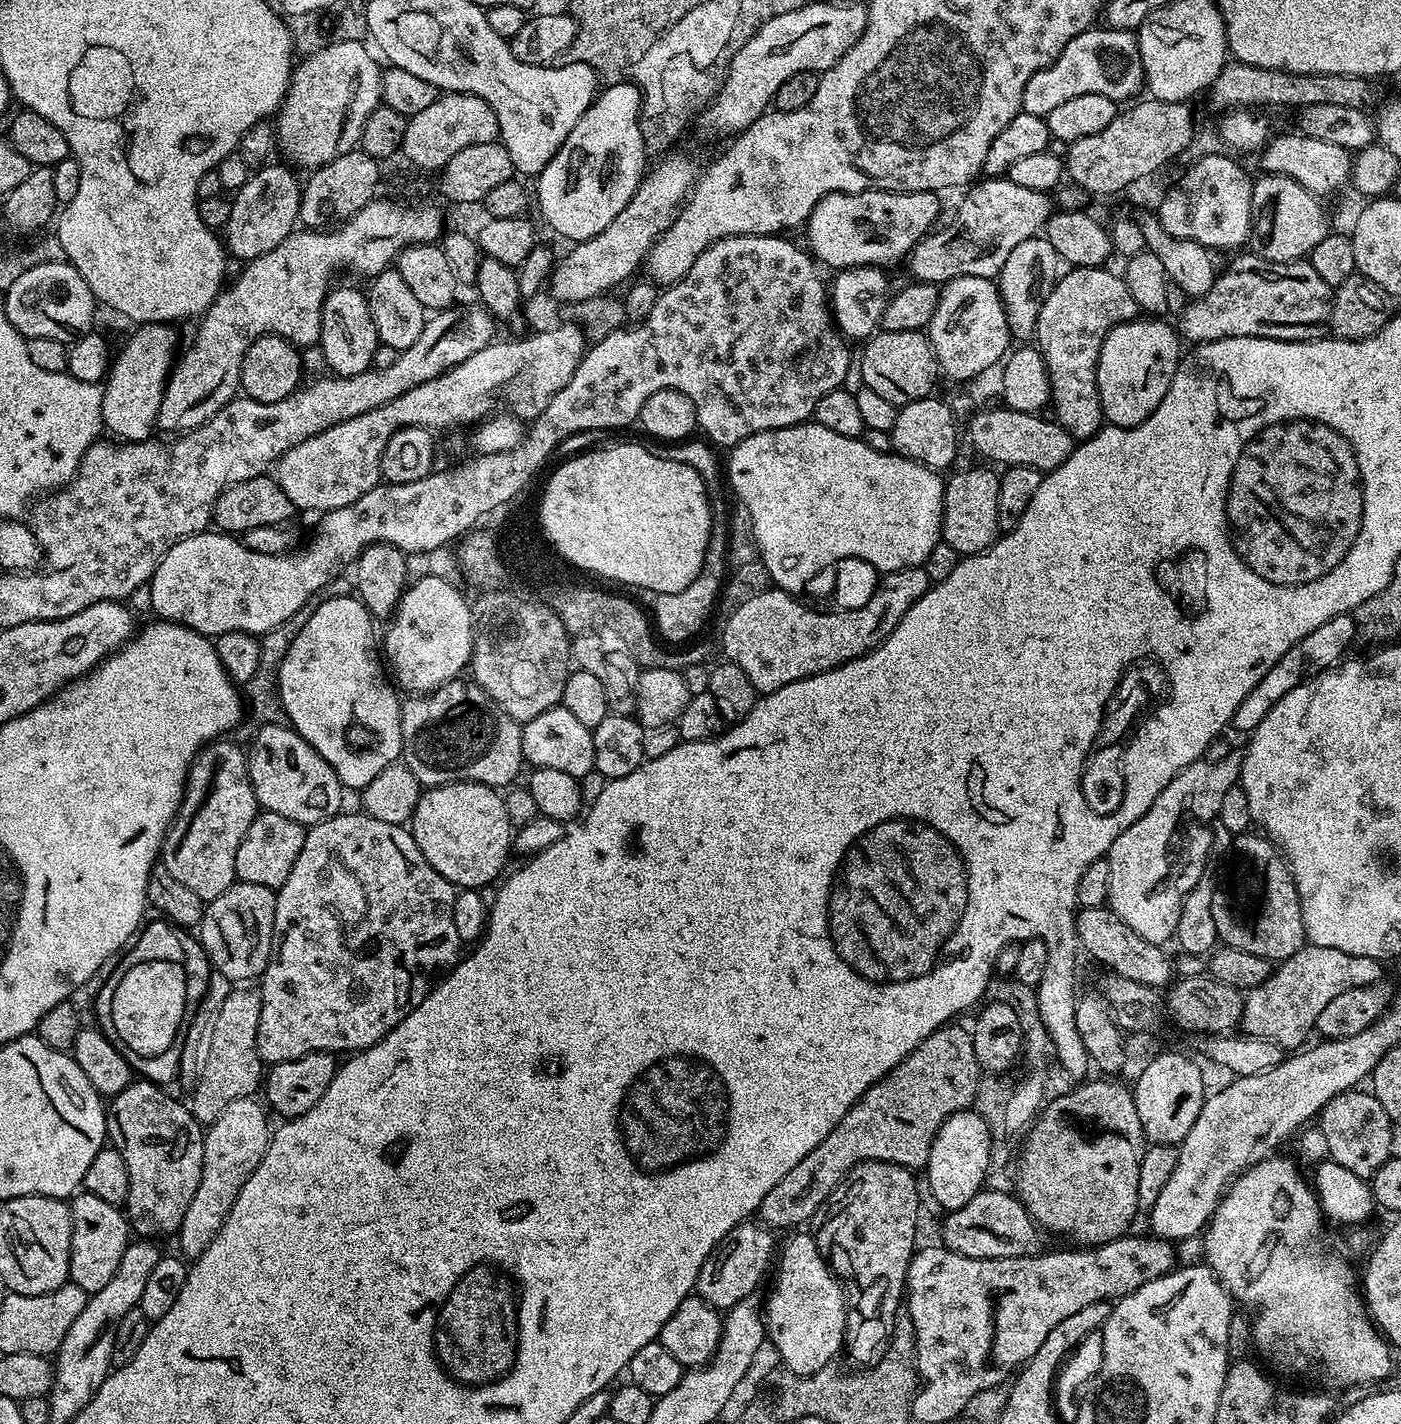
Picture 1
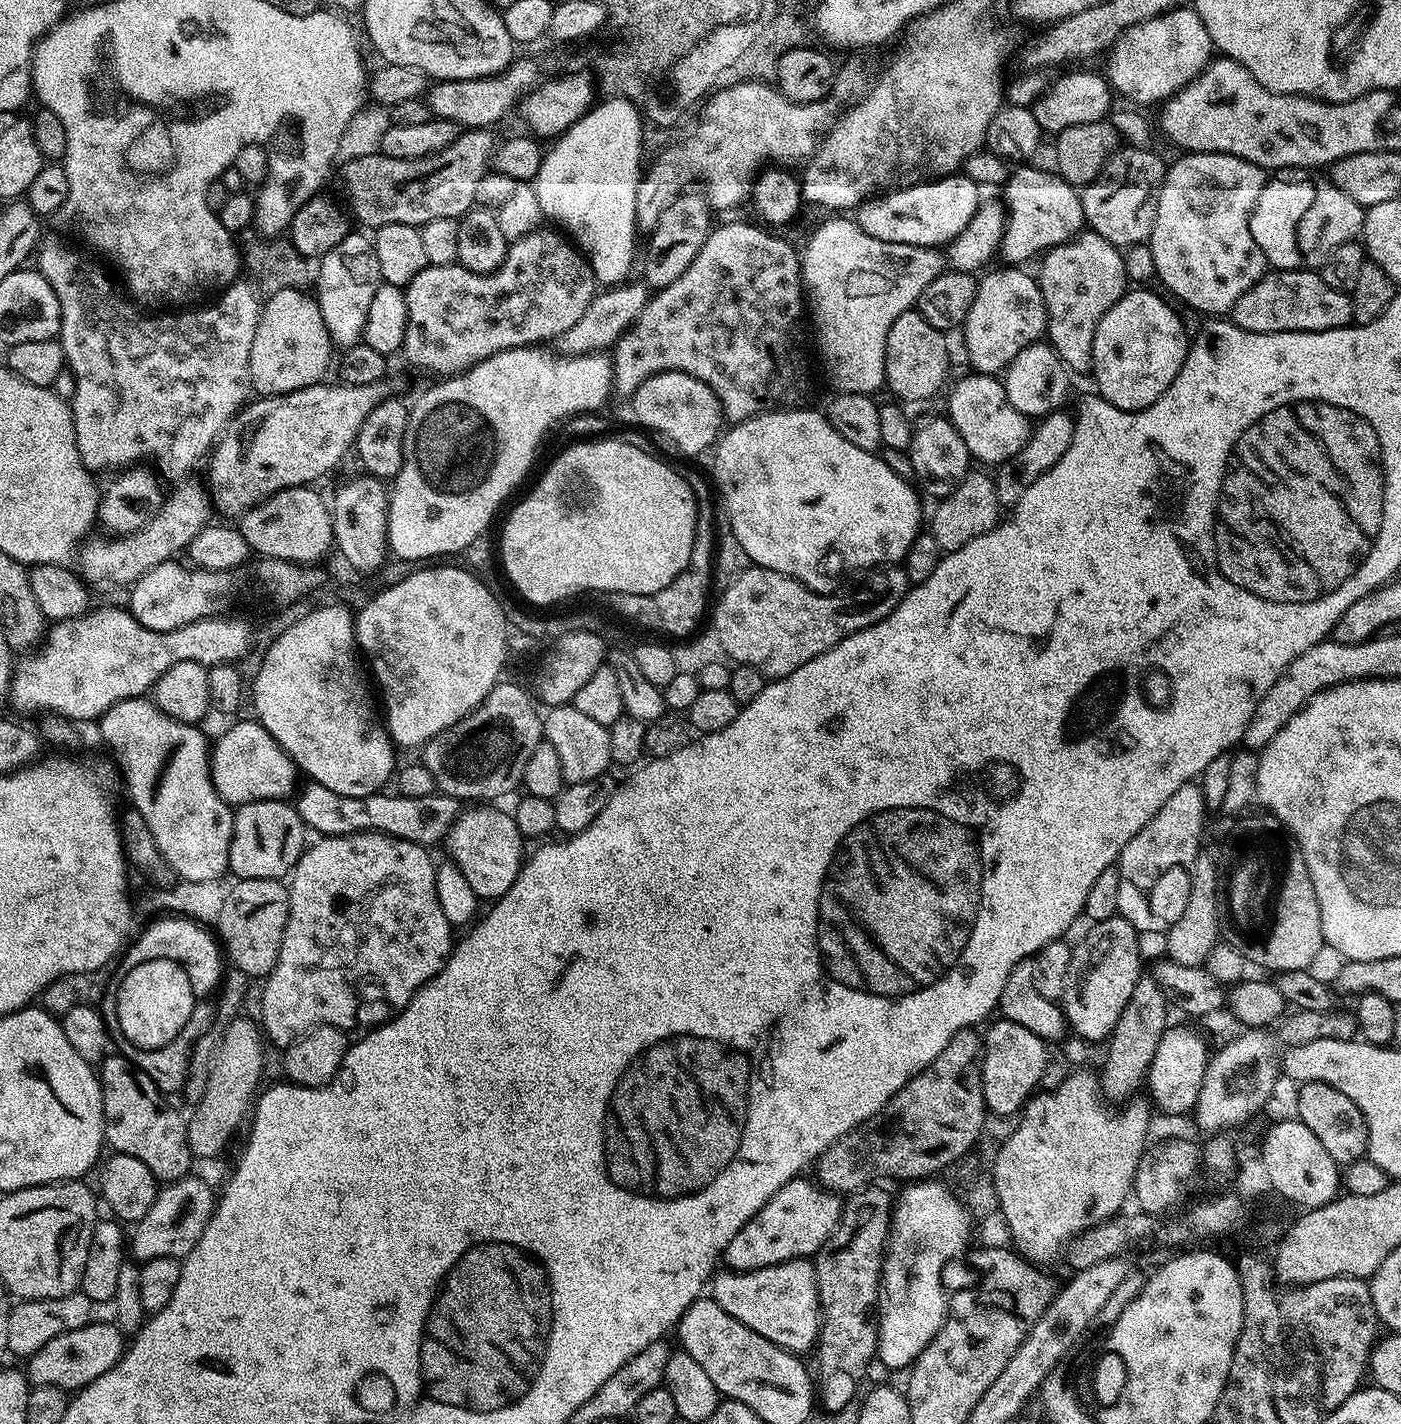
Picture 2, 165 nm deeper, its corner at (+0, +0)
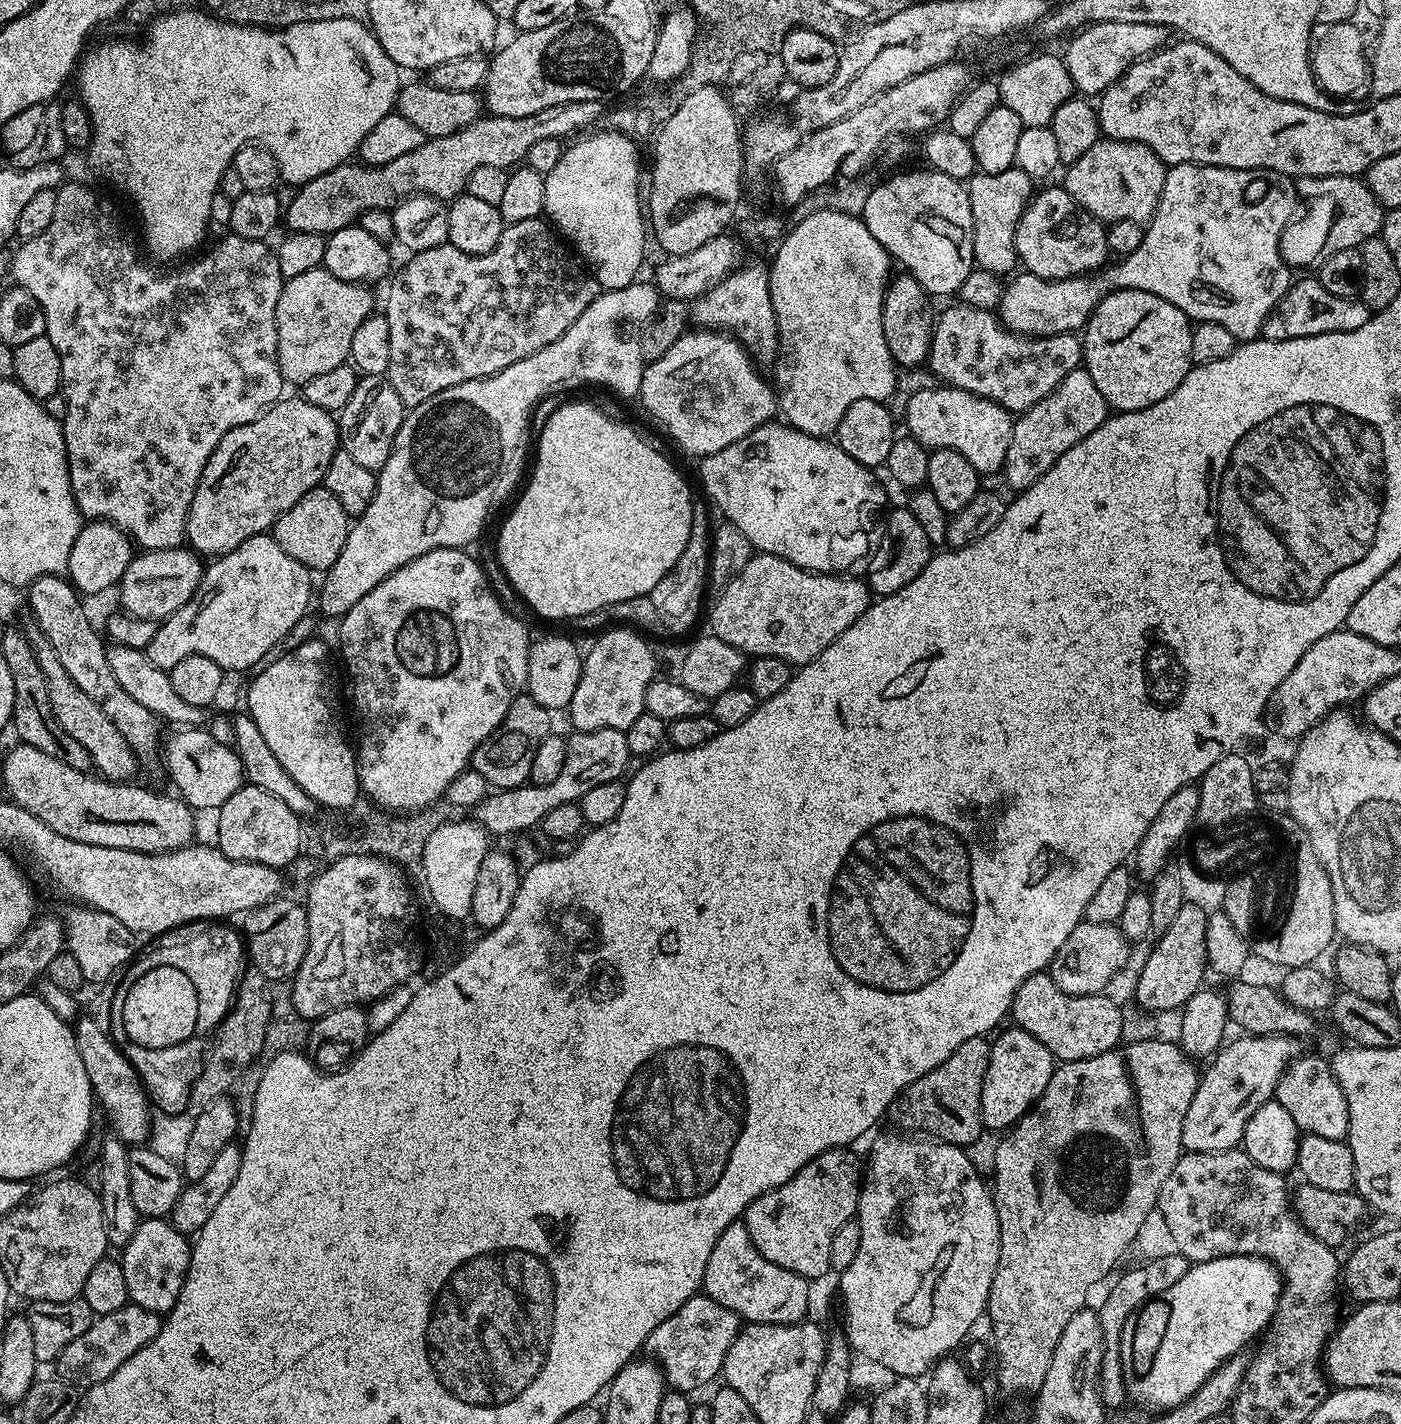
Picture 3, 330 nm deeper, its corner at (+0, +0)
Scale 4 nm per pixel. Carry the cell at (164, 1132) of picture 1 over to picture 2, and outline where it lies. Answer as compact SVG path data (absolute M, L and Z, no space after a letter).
M109 1054L98 1065L98 1079L102 1106L104 1107L104 1138L107 1147L112 1152L130 1154L130 1158L138 1158L138 1162L150 1166L157 1181L171 1182L180 1180L193 1171L194 1157L188 1141L188 1125L182 1112L178 1109L168 1109L163 1102L162 1094L154 1086L154 1082L140 1068L133 1066L127 1055L115 1056Z

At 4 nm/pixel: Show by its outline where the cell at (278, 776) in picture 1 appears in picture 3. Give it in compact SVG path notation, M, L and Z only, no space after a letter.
M188 726L183 730L176 730L172 737L167 737L162 748L162 760L168 763L168 776L176 783L175 791L179 799L189 808L212 808L218 810L238 789L244 787L244 763L240 760L240 753L231 744L218 742L203 727Z

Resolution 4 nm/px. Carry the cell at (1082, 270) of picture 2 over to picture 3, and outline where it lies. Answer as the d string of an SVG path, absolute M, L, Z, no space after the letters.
M1063 186L1044 188L1029 200L1026 210L1021 214L1016 227L1016 259L1023 271L1033 272L1047 280L1065 280L1071 276L1087 276L1105 267L1109 259L1108 233L1101 221L1094 219Z

